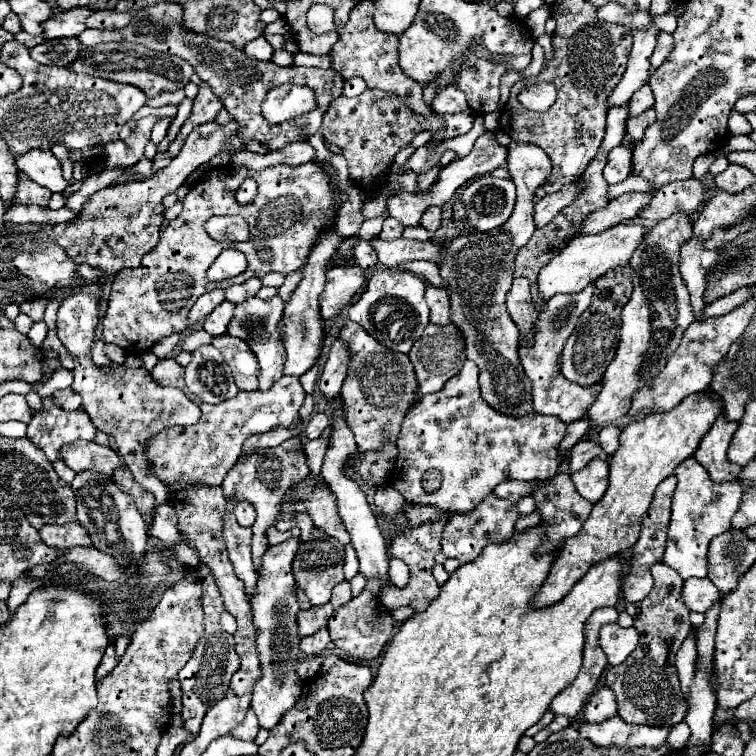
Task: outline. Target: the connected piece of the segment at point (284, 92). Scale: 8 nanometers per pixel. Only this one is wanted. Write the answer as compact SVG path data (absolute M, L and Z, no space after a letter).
M283 84L267 94L267 100L263 102L263 116L269 122L279 124L291 120L297 114L305 114L313 108L315 108L315 96L311 94L309 88Z

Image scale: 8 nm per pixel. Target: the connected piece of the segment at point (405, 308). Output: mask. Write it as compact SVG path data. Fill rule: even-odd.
M377 268L367 282L363 296L349 308L349 318L359 322L385 348L409 354L411 346L429 324L429 306L425 302L425 282L399 268Z

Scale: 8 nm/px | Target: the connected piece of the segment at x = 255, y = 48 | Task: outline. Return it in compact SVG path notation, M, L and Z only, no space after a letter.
M259 36L259 38L251 40L251 42L247 42L243 50L247 52L247 56L257 58L257 60L263 60L263 62L269 62L271 56L273 56L273 52L275 52L275 50L271 48L271 44L269 44L263 36Z

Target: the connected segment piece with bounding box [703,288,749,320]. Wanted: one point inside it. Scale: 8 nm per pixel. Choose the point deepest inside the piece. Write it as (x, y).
(727, 303)

